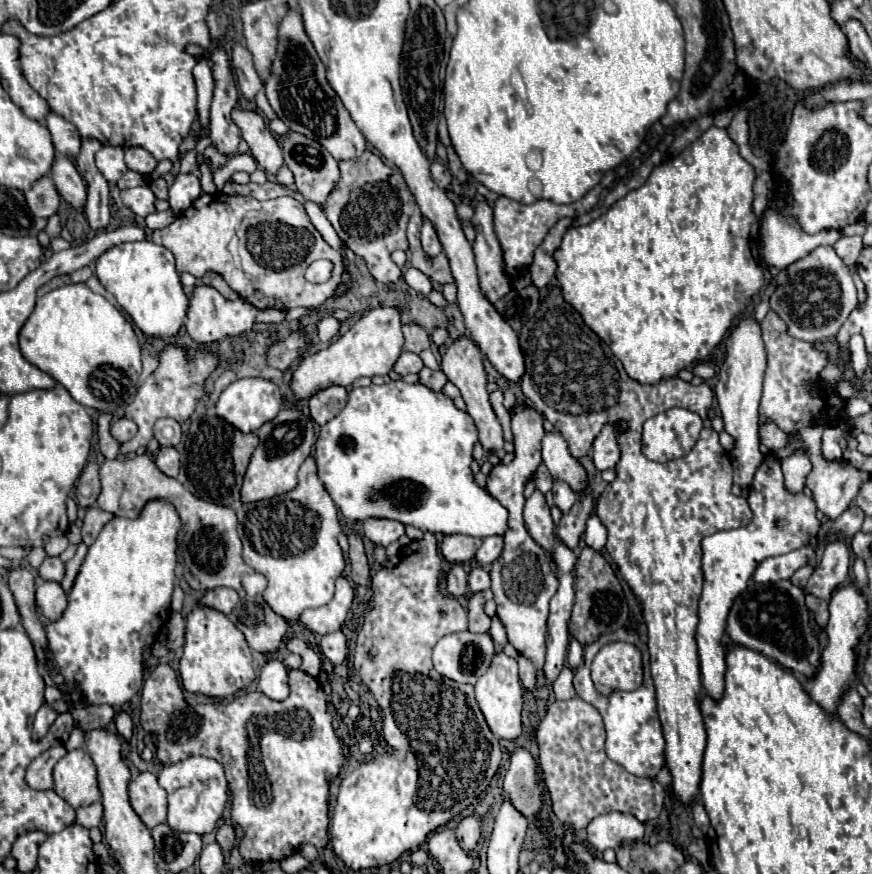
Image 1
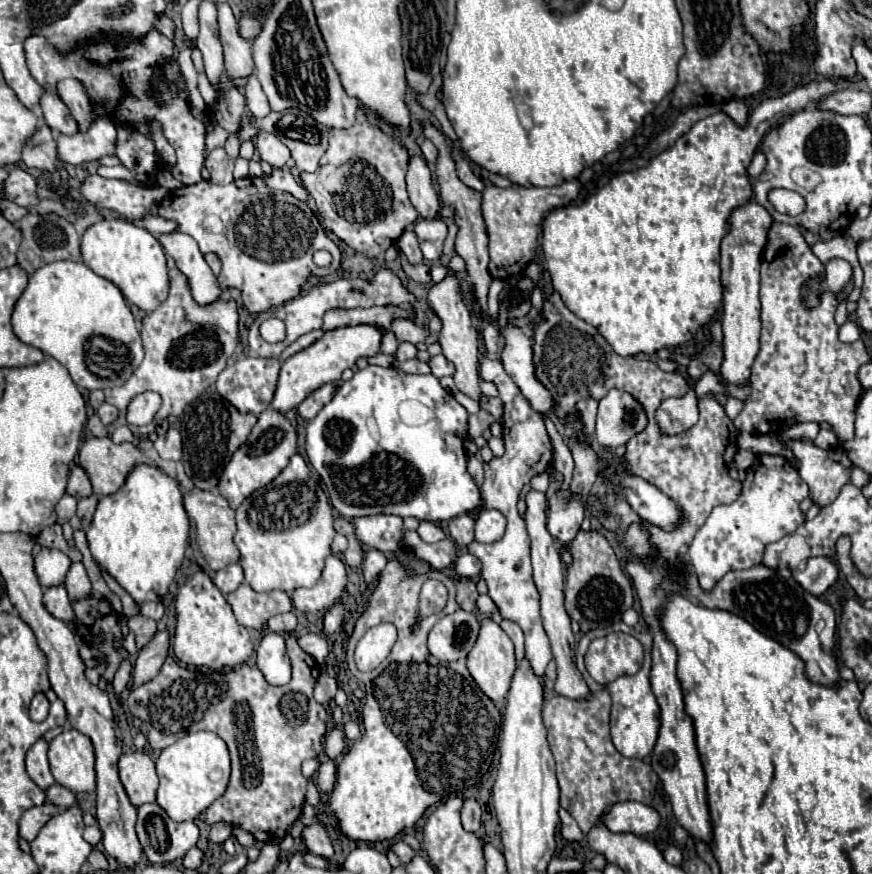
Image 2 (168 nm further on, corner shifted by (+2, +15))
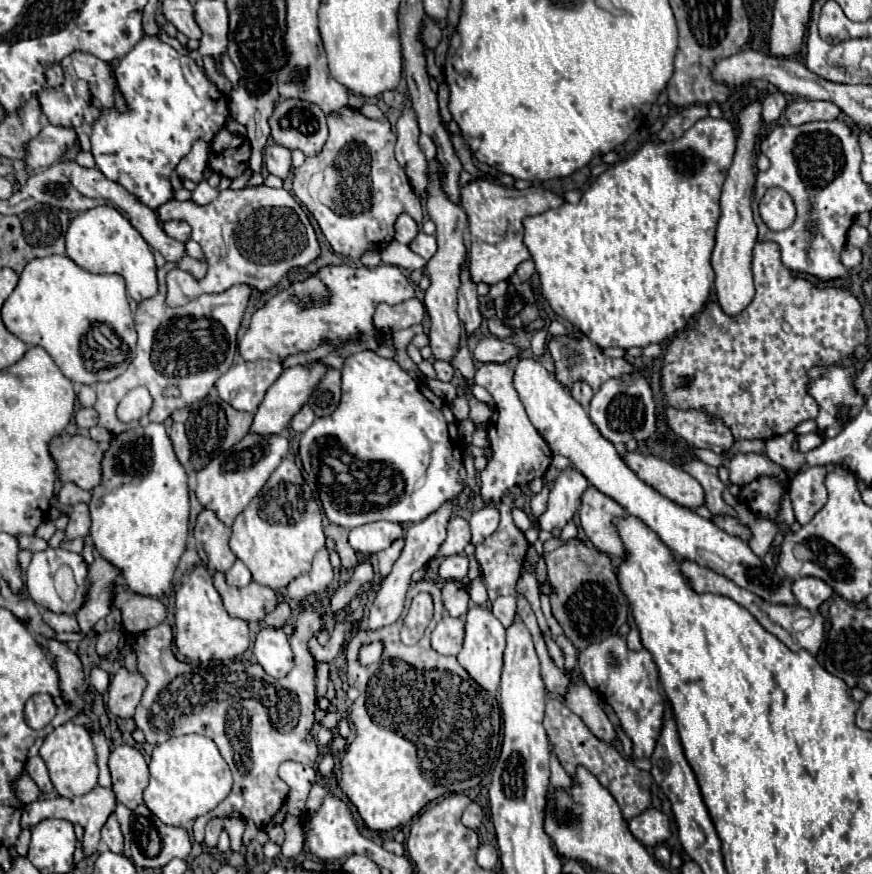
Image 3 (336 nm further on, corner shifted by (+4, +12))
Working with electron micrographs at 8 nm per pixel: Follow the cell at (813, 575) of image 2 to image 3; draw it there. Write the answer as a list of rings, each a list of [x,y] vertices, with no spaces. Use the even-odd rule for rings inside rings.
[[[800,578],[792,582],[792,590],[794,590],[798,604],[810,612],[816,612],[834,594],[832,588],[828,588],[828,584],[816,578]]]

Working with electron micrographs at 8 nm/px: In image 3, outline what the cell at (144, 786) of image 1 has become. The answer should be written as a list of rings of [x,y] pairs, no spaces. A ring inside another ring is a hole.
[[[120,744],[110,752],[108,768],[110,768],[112,792],[116,800],[130,810],[142,804],[142,792],[148,786],[148,778],[150,778],[144,756],[136,748],[128,744]]]

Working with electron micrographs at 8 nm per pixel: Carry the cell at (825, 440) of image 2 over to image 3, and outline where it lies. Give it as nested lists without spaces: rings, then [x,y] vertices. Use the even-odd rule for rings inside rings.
[[[800,434],[798,436],[798,450],[800,452],[808,452],[816,446],[822,444],[822,436],[820,434]]]

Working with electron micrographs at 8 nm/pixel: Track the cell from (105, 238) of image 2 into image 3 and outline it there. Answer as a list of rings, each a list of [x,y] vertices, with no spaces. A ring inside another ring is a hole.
[[[110,206],[90,208],[70,220],[66,232],[66,256],[88,272],[122,274],[122,278],[126,280],[126,292],[136,302],[156,294],[156,264],[150,246],[140,236],[140,232],[118,210]]]

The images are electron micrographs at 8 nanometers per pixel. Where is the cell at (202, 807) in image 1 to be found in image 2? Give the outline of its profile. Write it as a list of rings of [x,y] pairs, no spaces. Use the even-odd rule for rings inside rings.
[[[190,733],[162,749],[160,757],[156,759],[156,771],[160,777],[156,803],[168,813],[172,821],[192,821],[226,791],[230,777],[230,757],[226,743],[216,733]]]

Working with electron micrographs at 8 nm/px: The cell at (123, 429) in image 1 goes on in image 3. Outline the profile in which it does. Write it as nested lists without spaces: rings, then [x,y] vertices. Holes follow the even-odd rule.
[[[84,408],[84,410],[78,410],[74,414],[74,422],[78,428],[92,428],[98,424],[96,420],[96,410],[94,408]]]

